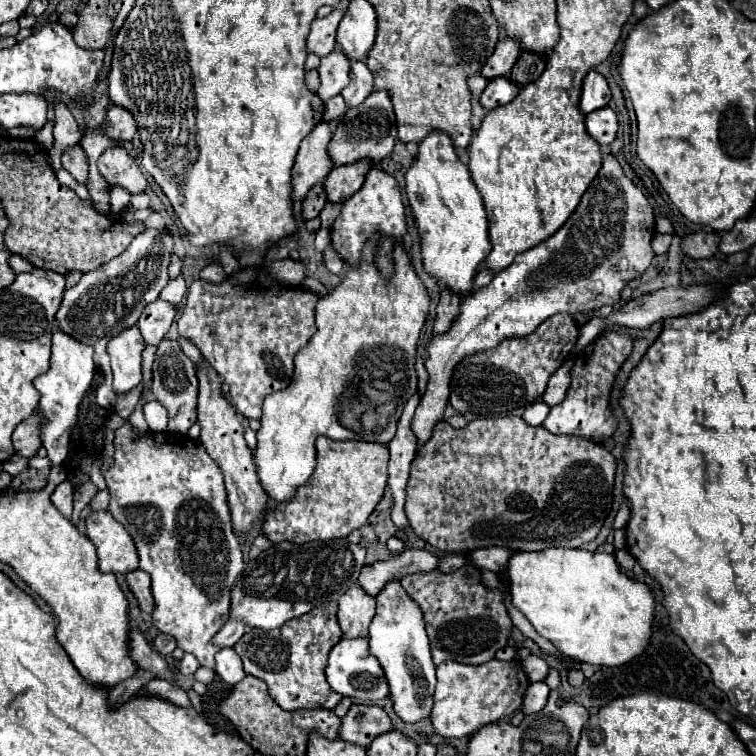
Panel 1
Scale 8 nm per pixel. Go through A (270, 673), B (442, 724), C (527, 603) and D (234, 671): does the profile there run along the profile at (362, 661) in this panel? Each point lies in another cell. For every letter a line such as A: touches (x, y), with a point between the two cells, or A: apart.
A: touches (325, 671)
B: apart
C: apart
D: apart

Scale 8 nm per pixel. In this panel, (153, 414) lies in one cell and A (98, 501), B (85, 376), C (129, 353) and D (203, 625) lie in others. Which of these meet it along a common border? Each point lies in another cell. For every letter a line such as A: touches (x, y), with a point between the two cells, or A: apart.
A: apart
B: apart
C: apart
D: touches (157, 431)

